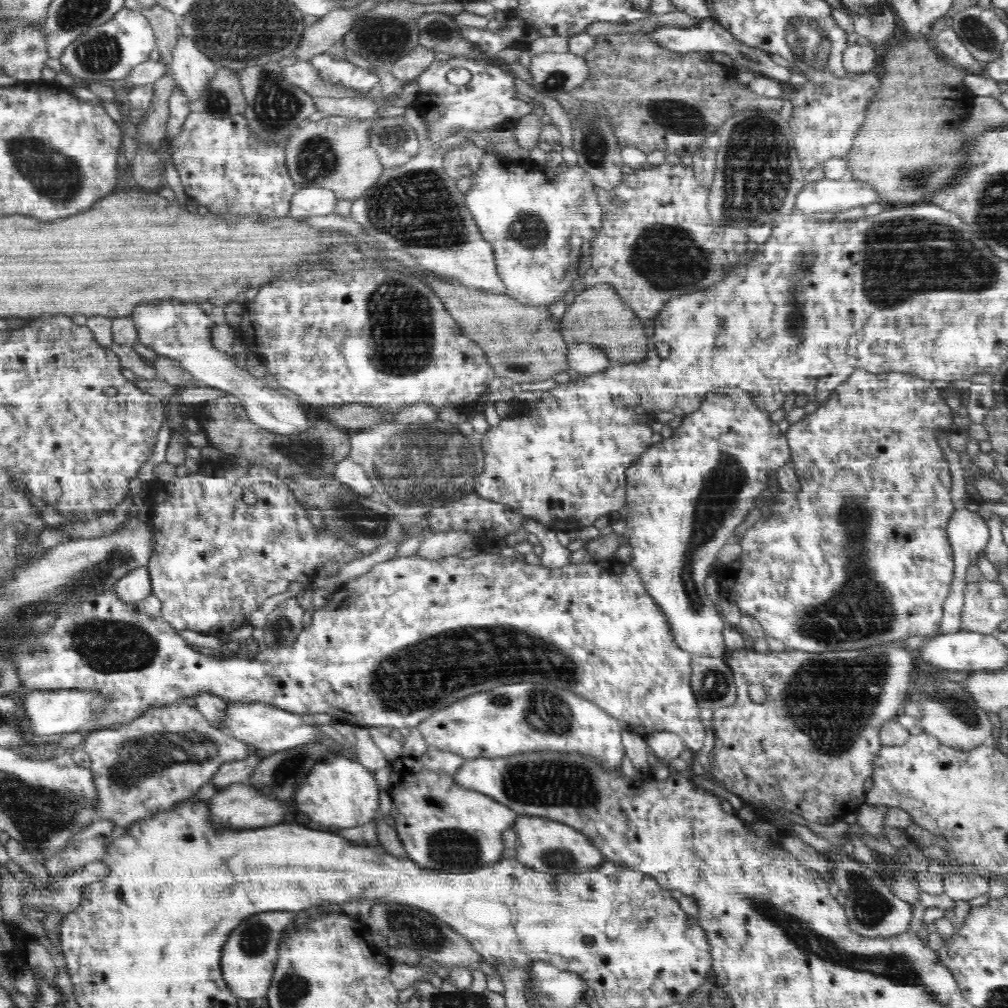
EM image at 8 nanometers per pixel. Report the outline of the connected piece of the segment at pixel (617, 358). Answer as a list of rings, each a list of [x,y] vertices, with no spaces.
[[[609,284],[586,287],[575,296],[563,315],[560,331],[568,345],[592,344],[602,349],[616,365],[639,363],[646,358],[649,338],[644,331],[645,326]]]

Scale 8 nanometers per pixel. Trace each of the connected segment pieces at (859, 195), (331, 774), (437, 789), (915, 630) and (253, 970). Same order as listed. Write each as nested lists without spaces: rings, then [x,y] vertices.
[[[849,176],[840,180],[824,177],[805,185],[802,192],[796,195],[795,208],[807,216],[826,211],[837,213],[857,206],[867,207],[876,202],[886,204],[866,183],[858,183]]]
[[[334,758],[332,762],[322,762],[312,768],[312,772],[306,776],[306,780],[300,784],[296,792],[296,804],[302,814],[312,818],[312,822],[334,826],[334,828],[356,828],[356,826],[372,822],[375,817],[379,816],[380,787],[374,780],[374,772],[362,766],[358,760]]]
[[[402,756],[402,758],[390,761],[390,764],[391,815],[394,818],[399,839],[406,851],[406,858],[413,860],[422,868],[450,873],[470,872],[502,859],[502,852],[505,852],[502,836],[505,830],[514,826],[517,816],[510,808],[482,795],[481,792],[460,788],[454,782],[453,775],[432,772],[429,768],[424,768],[418,759]]]
[[[858,368],[848,380],[834,388],[832,396],[824,404],[790,425],[785,437],[801,489],[797,493],[776,491],[775,501],[770,505],[772,516],[762,519],[747,530],[740,543],[740,569],[734,572],[727,584],[722,585],[724,598],[736,602],[741,614],[754,617],[762,626],[766,637],[780,640],[786,650],[818,654],[826,650],[860,650],[884,642],[905,640],[910,636],[936,634],[943,618],[944,600],[948,598],[953,581],[954,553],[948,540],[947,528],[957,508],[952,502],[951,467],[937,443],[940,433],[948,433],[949,436],[959,431],[959,427],[952,422],[952,409],[946,405],[945,400],[945,394],[933,387],[930,380],[901,372],[872,374]]]
[[[286,911],[260,912],[250,915],[229,934],[222,949],[221,971],[228,988],[237,998],[253,999],[267,997],[278,960],[278,946],[286,926],[294,921],[295,913]]]

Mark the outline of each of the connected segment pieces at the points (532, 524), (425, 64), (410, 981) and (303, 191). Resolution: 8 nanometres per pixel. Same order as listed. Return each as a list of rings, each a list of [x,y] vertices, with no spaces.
[[[530,517],[525,518],[523,528],[540,540],[540,545],[544,549],[541,556],[541,566],[544,568],[560,568],[570,563],[572,552],[568,547],[564,548],[564,546],[560,545],[555,531],[548,529],[542,522]]]
[[[418,46],[410,54],[398,58],[392,65],[392,75],[403,83],[414,81],[435,62],[435,53],[424,46]]]
[[[397,962],[392,963],[389,977],[398,992],[402,992],[402,990],[406,990],[406,988],[410,988],[410,986],[420,982],[429,982],[439,990],[444,981],[443,978],[422,964],[410,965]]]
[[[315,185],[305,188],[298,187],[290,202],[290,215],[292,218],[305,219],[309,216],[328,216],[336,210],[336,193],[328,188]]]

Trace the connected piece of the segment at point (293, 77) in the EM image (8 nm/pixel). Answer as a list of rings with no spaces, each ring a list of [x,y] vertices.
[[[298,61],[293,66],[285,67],[284,72],[282,72],[282,79],[296,87],[300,87],[302,91],[313,97],[346,98],[352,94],[350,88],[342,87],[338,83],[332,84],[322,81],[318,71],[312,67],[310,61]]]

